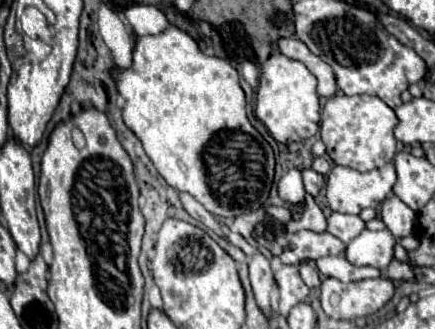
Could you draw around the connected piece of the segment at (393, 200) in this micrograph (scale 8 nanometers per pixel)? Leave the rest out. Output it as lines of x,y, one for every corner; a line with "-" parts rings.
388,194
386,200
380,206
380,218
386,224
386,228
396,236
404,238
416,232
418,222
416,222
416,212
408,208
398,196

